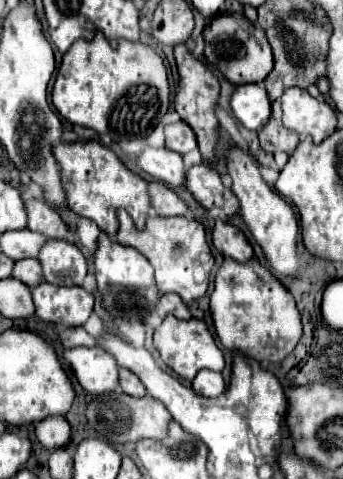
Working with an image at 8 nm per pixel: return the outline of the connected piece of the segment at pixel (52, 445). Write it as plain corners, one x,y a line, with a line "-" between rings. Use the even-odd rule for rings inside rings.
64,416
46,418
36,424
36,436
46,450
64,448
70,442
70,434
70,424
64,422

